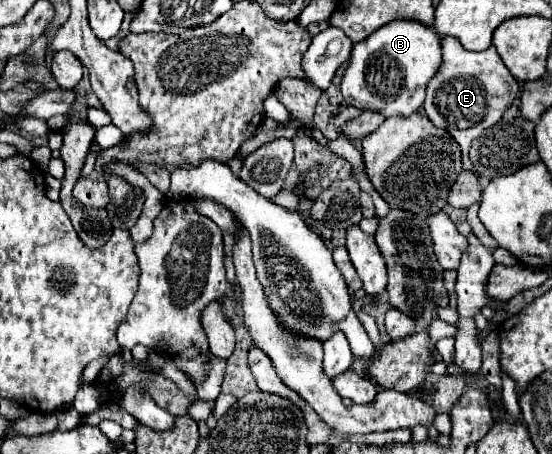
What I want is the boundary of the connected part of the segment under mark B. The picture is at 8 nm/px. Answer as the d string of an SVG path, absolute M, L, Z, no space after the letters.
M398 19L374 31L352 49L350 65L342 77L344 99L360 109L380 111L386 117L412 115L424 103L426 83L442 65L442 37L424 23Z

